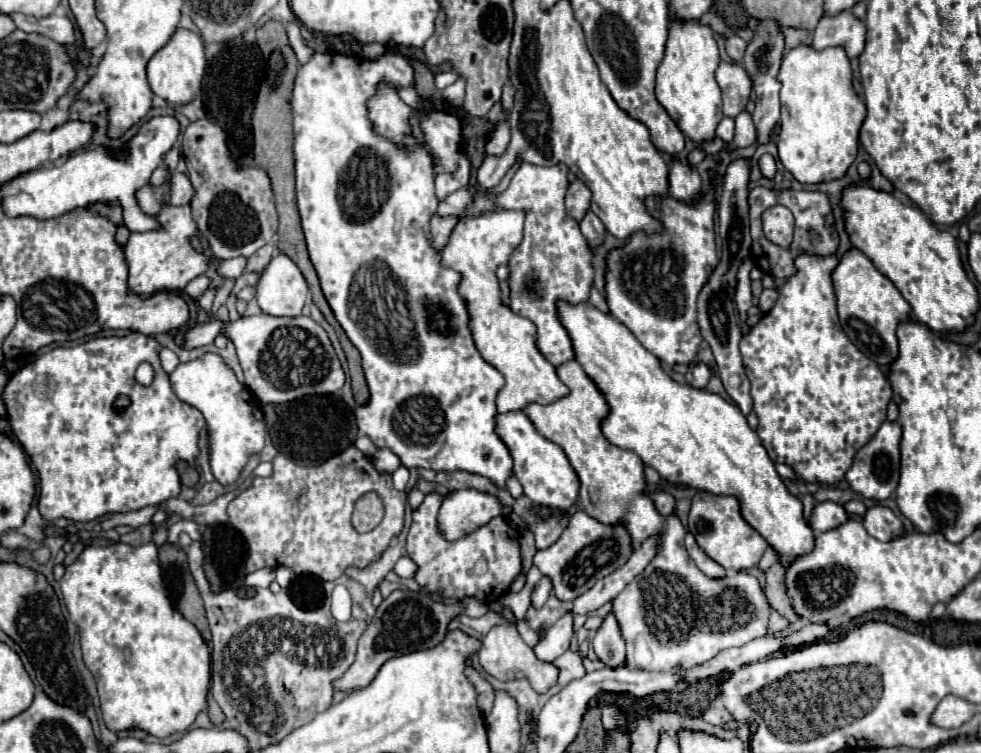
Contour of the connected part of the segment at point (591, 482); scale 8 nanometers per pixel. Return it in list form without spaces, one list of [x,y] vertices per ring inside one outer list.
[[[578,361],[560,365],[558,377],[562,379],[562,383],[566,383],[566,387],[570,387],[570,395],[546,407],[532,403],[524,411],[546,439],[564,449],[566,457],[576,469],[582,483],[578,509],[586,511],[590,517],[606,525],[622,523],[628,529],[632,549],[638,549],[648,537],[660,537],[666,519],[656,511],[654,501],[648,497],[642,459],[632,451],[622,451],[602,435],[600,423],[610,413],[610,405],[606,403],[604,395],[584,373]]]

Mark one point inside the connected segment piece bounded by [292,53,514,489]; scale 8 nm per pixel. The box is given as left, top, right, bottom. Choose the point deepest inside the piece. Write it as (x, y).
(365, 203)

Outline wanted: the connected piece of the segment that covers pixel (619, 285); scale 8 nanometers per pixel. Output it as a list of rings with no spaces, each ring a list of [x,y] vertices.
[[[706,195],[698,201],[696,207],[690,207],[672,197],[664,197],[664,199],[648,197],[646,205],[654,217],[660,217],[664,221],[666,231],[660,235],[636,233],[626,243],[626,247],[610,251],[608,275],[606,275],[606,301],[610,313],[620,323],[624,323],[634,333],[634,337],[660,361],[664,361],[670,367],[676,363],[690,365],[696,359],[698,347],[702,343],[702,335],[696,319],[696,297],[704,287],[704,283],[708,281],[714,267],[718,265],[716,243],[714,243],[714,219],[712,219],[714,201],[712,195]]]

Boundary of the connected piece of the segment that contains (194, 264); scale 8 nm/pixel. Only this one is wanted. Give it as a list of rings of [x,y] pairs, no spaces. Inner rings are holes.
[[[166,205],[156,219],[162,223],[162,229],[158,231],[146,231],[146,233],[132,233],[128,243],[124,245],[126,261],[128,261],[128,293],[132,295],[152,295],[158,291],[180,291],[186,287],[188,281],[196,279],[206,271],[206,265],[212,257],[208,243],[202,239],[202,235],[196,229],[196,223],[192,221],[190,207],[176,207]],[[188,237],[200,237],[204,243],[204,253],[198,253],[190,247]]]

